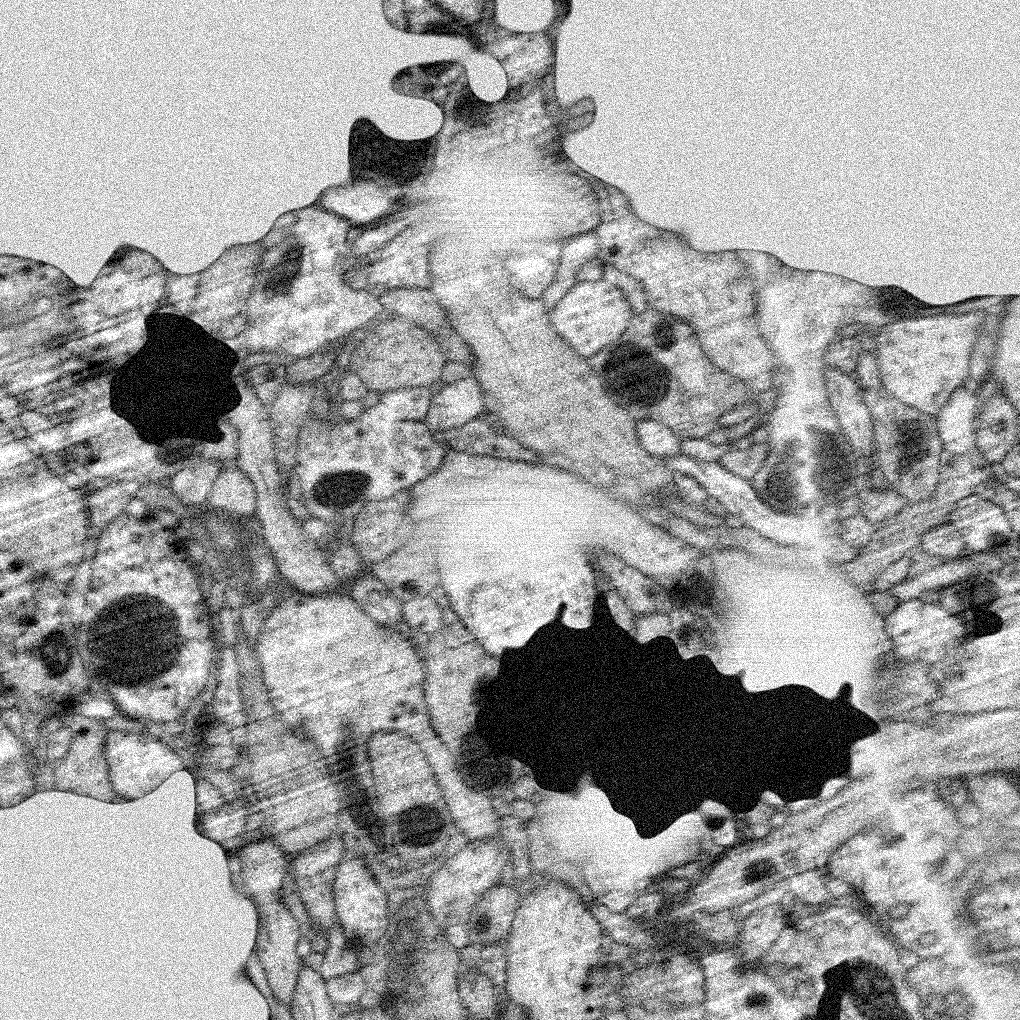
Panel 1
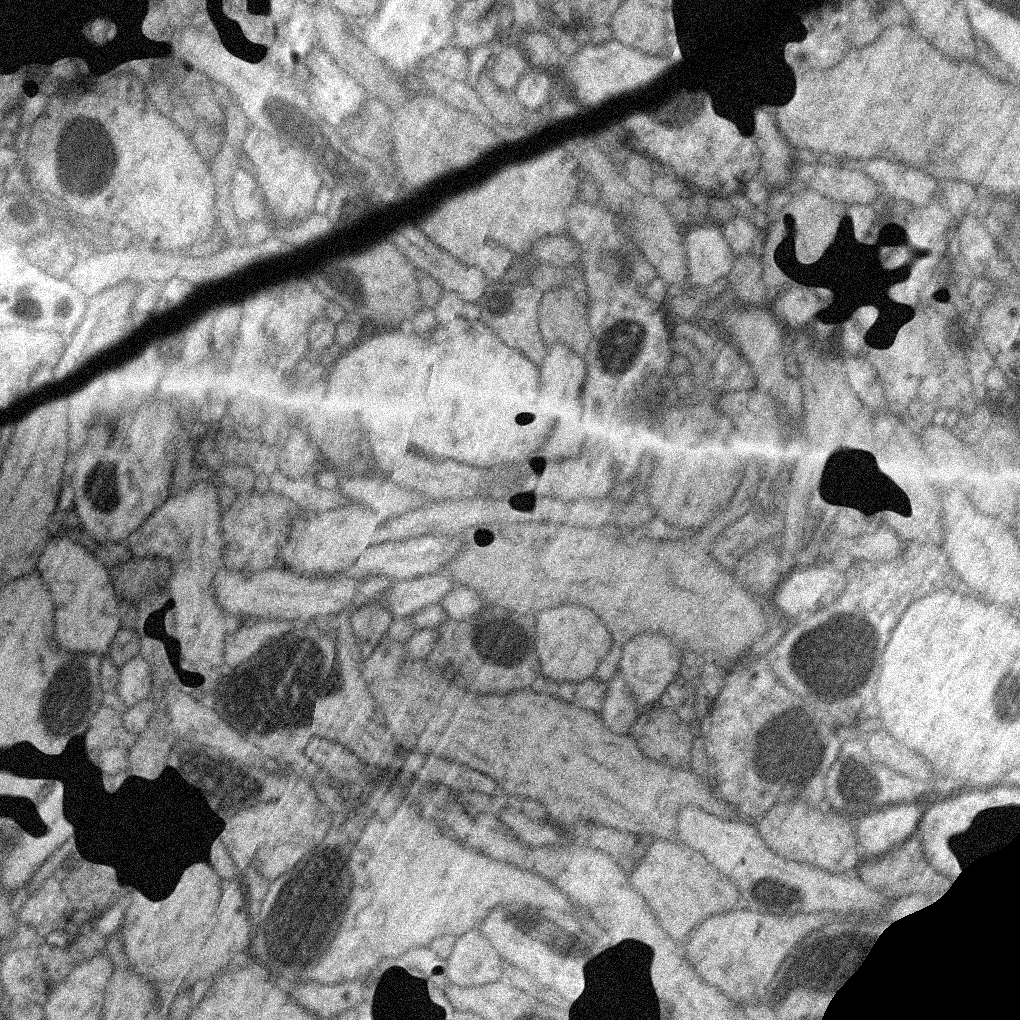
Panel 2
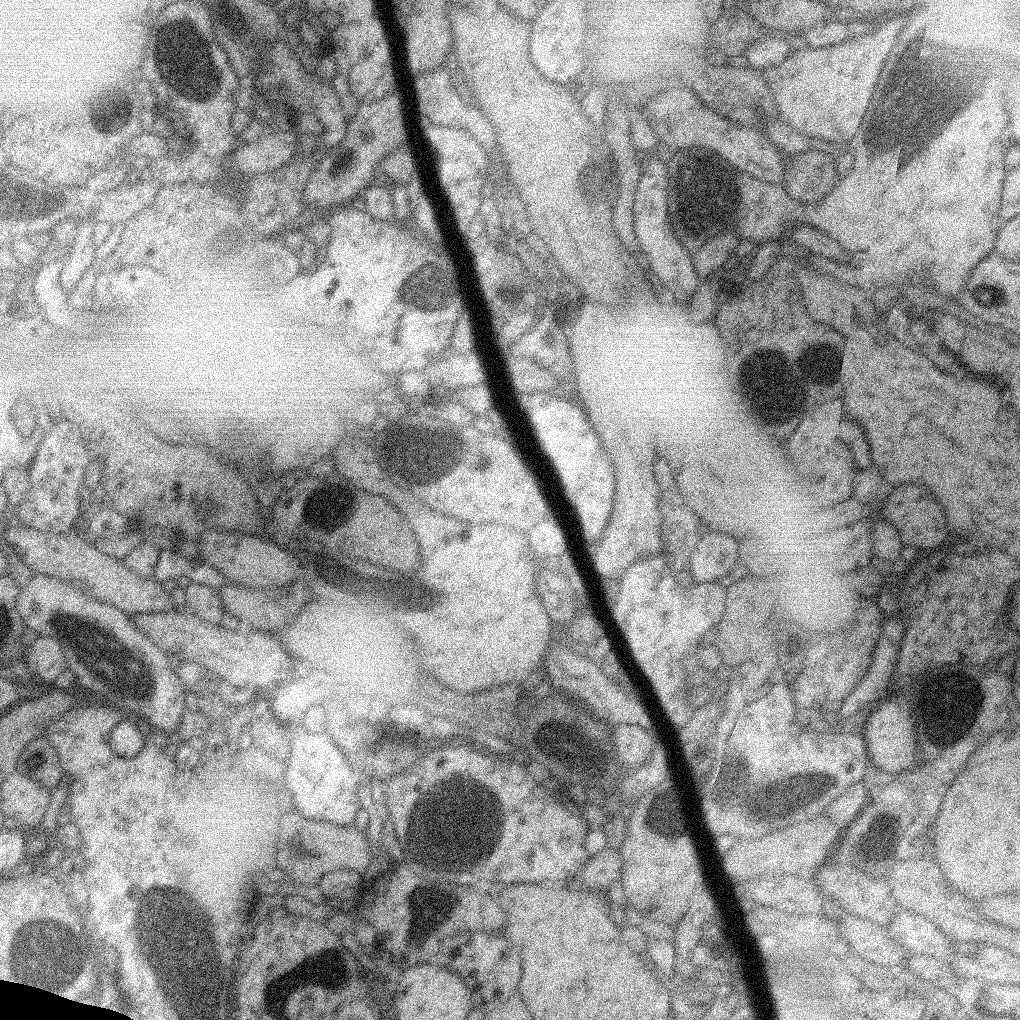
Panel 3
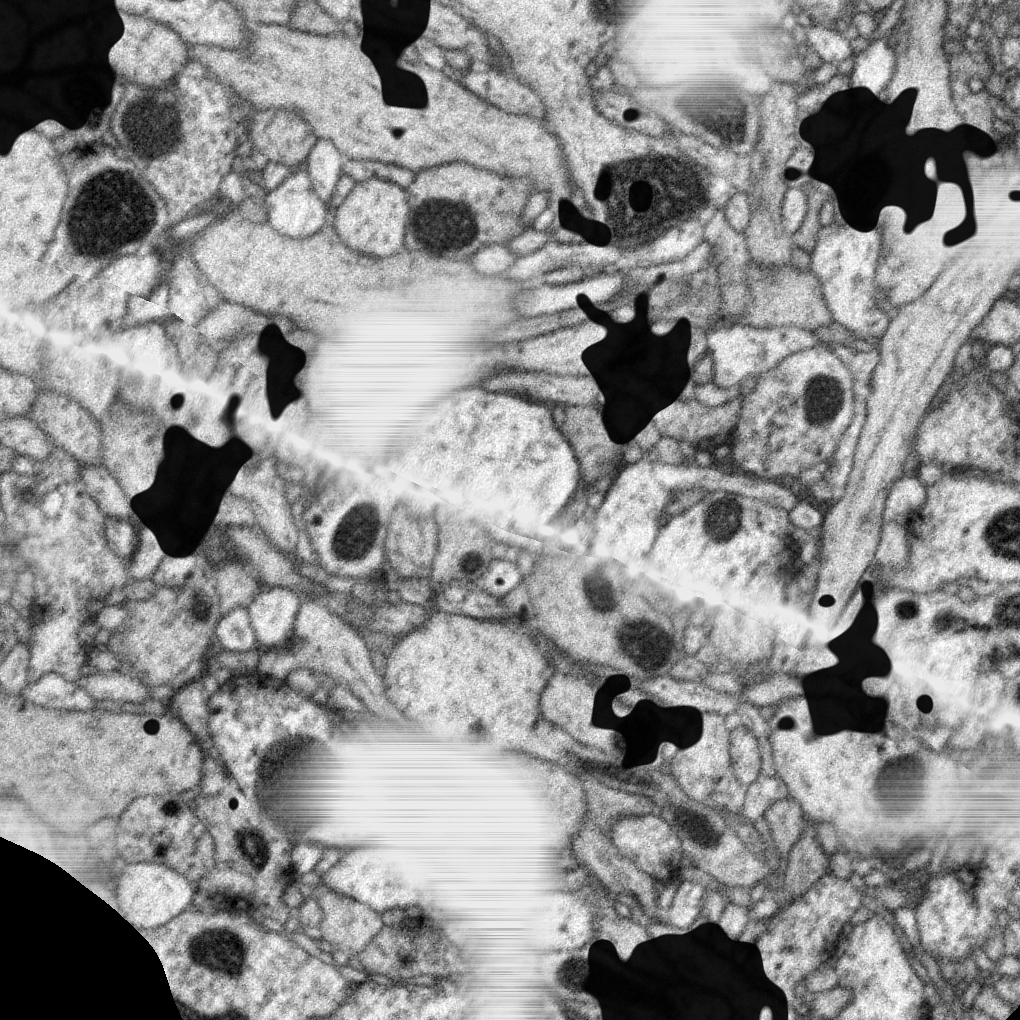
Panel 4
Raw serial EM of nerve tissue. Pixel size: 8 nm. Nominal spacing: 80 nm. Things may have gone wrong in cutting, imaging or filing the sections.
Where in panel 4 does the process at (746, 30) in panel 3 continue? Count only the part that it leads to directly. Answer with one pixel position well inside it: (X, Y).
(765, 236)

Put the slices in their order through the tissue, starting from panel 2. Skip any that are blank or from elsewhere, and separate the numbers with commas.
2, 4, 1, 3

